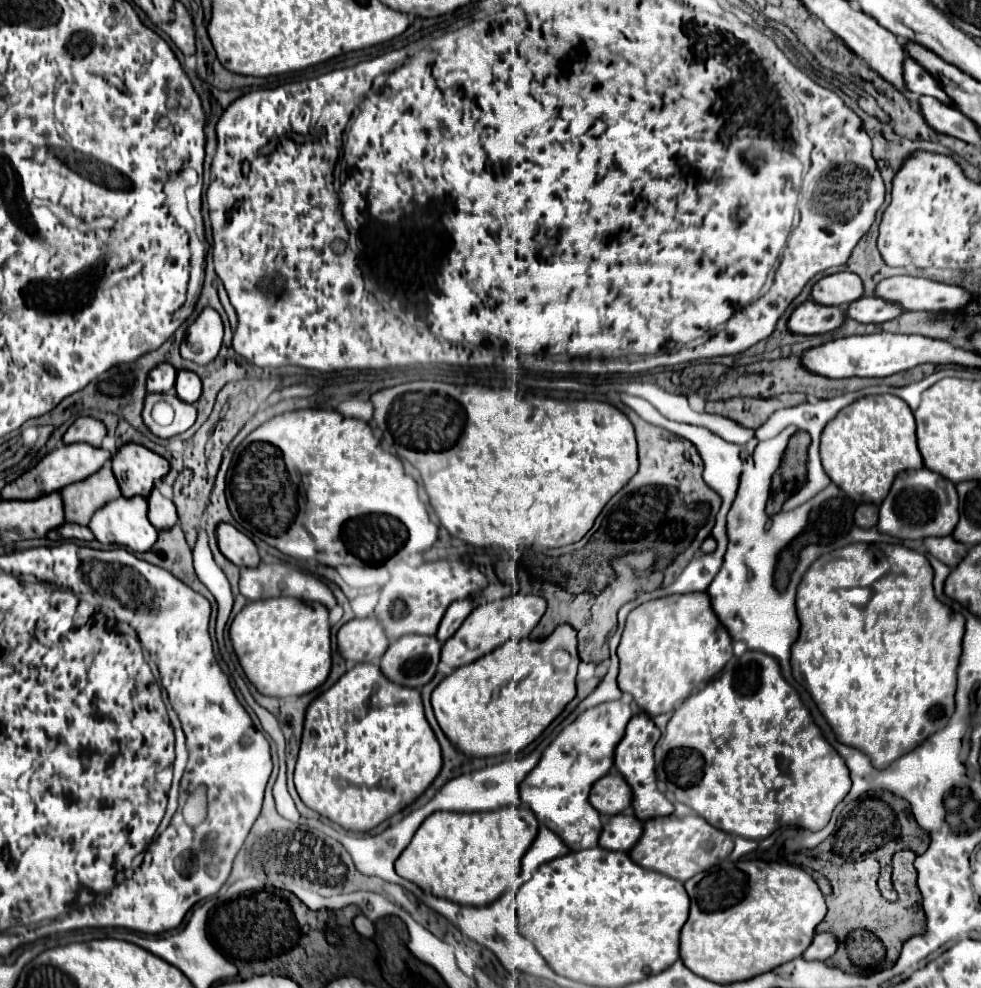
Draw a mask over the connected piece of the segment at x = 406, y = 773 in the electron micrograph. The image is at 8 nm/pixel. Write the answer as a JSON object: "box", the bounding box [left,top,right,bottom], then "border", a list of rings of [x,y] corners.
{"box":[294,664,442,832],"border":[[[356,664],[352,670],[348,670],[332,688],[328,688],[326,692],[322,692],[316,700],[312,700],[312,704],[306,710],[306,720],[304,720],[304,734],[302,734],[302,744],[300,744],[300,754],[298,754],[298,762],[296,762],[296,770],[294,770],[294,784],[296,790],[302,798],[302,802],[316,810],[320,816],[332,820],[334,824],[352,830],[352,832],[368,832],[372,828],[376,828],[380,822],[388,820],[390,816],[394,816],[396,812],[400,812],[402,808],[406,808],[408,804],[412,804],[418,796],[422,796],[422,792],[434,782],[434,778],[438,776],[442,768],[442,752],[440,752],[440,744],[424,716],[424,708],[422,708],[422,698],[420,698],[420,690],[414,688],[402,688],[390,680],[386,680],[386,676],[382,676],[382,670],[376,664]]]}

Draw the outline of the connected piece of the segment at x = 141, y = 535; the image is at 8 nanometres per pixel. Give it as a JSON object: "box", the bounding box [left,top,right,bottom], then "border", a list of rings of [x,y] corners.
{"box":[88,496,158,552],"border":[[[120,496],[118,500],[110,500],[106,508],[98,508],[98,512],[94,512],[94,516],[90,518],[88,528],[92,530],[94,538],[102,544],[116,544],[116,546],[126,546],[134,552],[146,552],[154,546],[158,538],[156,528],[150,524],[146,516],[146,510],[148,510],[148,504],[144,496],[134,496],[130,500]]]}

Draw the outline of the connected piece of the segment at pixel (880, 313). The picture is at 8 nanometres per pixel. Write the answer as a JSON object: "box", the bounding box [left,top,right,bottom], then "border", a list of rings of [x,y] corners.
{"box":[846,296,902,322],"border":[[[862,296],[860,300],[854,300],[846,308],[846,320],[856,320],[856,322],[886,322],[890,318],[896,318],[902,314],[902,308],[896,304],[888,304],[886,300],[878,300],[874,296],[866,298]]]}

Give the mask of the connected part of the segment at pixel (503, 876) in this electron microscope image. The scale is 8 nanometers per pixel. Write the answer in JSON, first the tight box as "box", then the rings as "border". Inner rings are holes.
{"box":[396,806,538,906],"border":[[[506,806],[496,812],[472,812],[472,814],[434,812],[422,822],[408,848],[396,860],[396,872],[402,878],[418,884],[418,888],[430,892],[432,896],[440,896],[458,904],[486,906],[498,900],[498,896],[502,896],[502,892],[508,890],[508,882],[512,876],[520,874],[522,856],[528,852],[536,834],[538,834],[538,820],[534,812],[530,812],[530,808],[526,806],[518,808]]]}

